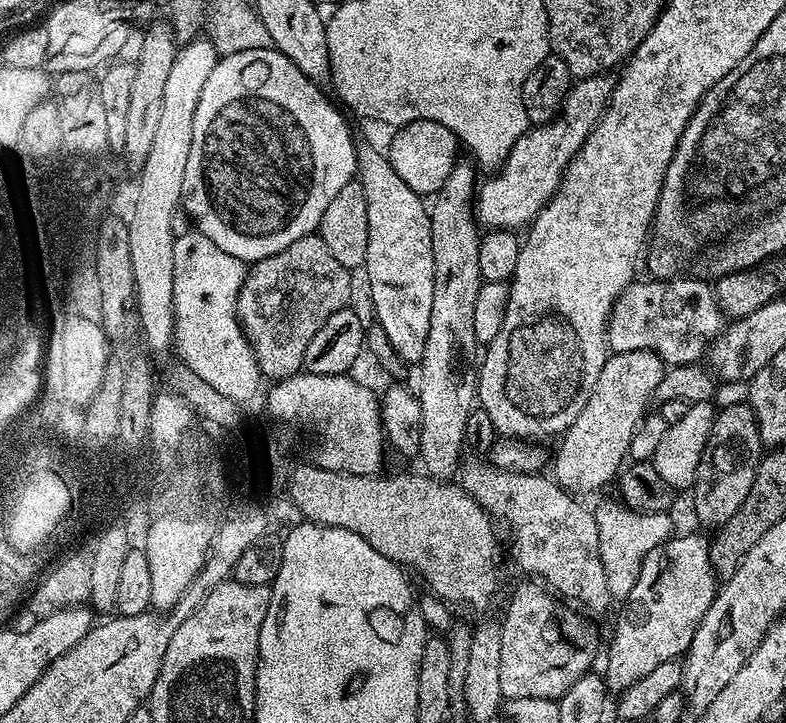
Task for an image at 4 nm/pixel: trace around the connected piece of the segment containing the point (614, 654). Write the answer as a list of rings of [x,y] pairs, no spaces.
[[[676,534],[646,554],[634,590],[622,601],[624,609],[616,620],[612,645],[608,648],[606,683],[613,693],[633,686],[664,662],[679,661],[687,652],[718,591],[709,545],[707,535]]]

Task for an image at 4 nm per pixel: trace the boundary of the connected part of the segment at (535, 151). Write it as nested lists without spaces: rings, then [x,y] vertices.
[[[611,75],[585,76],[577,79],[564,98],[564,106],[559,116],[551,124],[537,124],[529,127],[527,132],[514,142],[510,154],[504,159],[498,171],[488,181],[481,183],[478,195],[474,201],[475,218],[488,230],[524,230],[531,225],[536,216],[552,200],[552,195],[560,189],[564,173],[578,154],[578,150],[586,142],[594,126],[600,121],[600,116],[607,108],[612,92],[616,89],[617,81]]]

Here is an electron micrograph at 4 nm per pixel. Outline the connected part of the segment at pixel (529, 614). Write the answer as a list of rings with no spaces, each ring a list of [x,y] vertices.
[[[536,582],[530,583],[534,584],[520,584],[517,586],[516,593],[512,596],[512,602],[508,606],[508,613],[505,614],[504,620],[502,619],[500,624],[500,633],[502,634],[502,667],[500,673],[502,694],[505,701],[514,698],[546,698],[547,700],[559,701],[560,696],[566,694],[566,690],[570,690],[570,686],[574,686],[574,682],[578,682],[578,678],[582,678],[593,667],[592,659],[596,656],[596,636],[592,633],[591,626],[582,617],[566,608],[559,608],[556,605],[556,602],[558,602],[557,597],[547,587]]]

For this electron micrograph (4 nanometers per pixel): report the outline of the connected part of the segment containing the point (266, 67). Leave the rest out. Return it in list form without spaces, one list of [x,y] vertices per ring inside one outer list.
[[[273,47],[242,50],[238,54],[220,56],[217,59],[214,70],[210,70],[210,78],[206,78],[206,86],[202,86],[202,98],[198,98],[198,106],[194,110],[190,158],[186,158],[182,178],[182,208],[190,217],[195,231],[210,238],[210,242],[214,242],[218,250],[226,250],[226,254],[245,262],[270,258],[278,254],[278,250],[286,250],[290,242],[298,242],[298,238],[313,235],[319,229],[322,214],[326,214],[326,206],[330,206],[330,201],[338,194],[338,190],[342,190],[342,186],[346,186],[357,175],[358,143],[352,137],[352,128],[347,120],[349,117],[341,111],[337,101],[329,93],[328,97],[324,91],[321,85],[306,78],[306,74],[302,74],[302,70],[298,70],[298,66],[290,62],[290,58]]]

